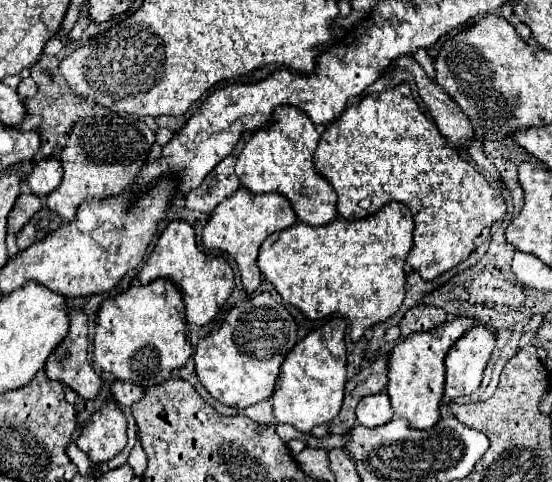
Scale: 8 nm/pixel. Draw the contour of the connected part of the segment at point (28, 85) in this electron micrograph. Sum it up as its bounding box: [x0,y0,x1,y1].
[17,78,37,100]

